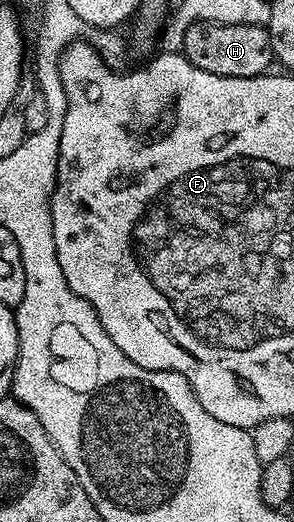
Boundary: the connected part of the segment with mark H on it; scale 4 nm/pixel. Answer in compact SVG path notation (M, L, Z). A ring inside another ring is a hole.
M199 20L184 34L181 51L186 59L208 74L228 78L265 76L275 63L269 27L260 24L218 24L215 20Z

